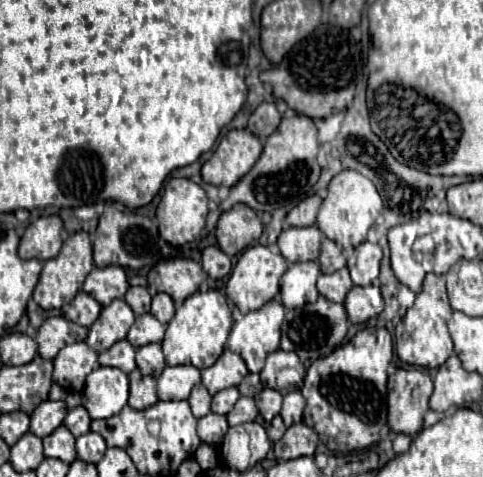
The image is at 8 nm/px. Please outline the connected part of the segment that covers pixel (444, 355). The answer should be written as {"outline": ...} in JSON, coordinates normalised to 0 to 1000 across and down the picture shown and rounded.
{"outline":[[[884,574],[876,591],[876,608],[863,616],[859,637],[839,654],[830,675],[818,688],[818,740],[830,759],[872,771],[909,771],[934,742],[938,717],[925,696],[925,675],[934,671],[934,642],[925,629],[925,612],[917,608],[913,579]]]}

